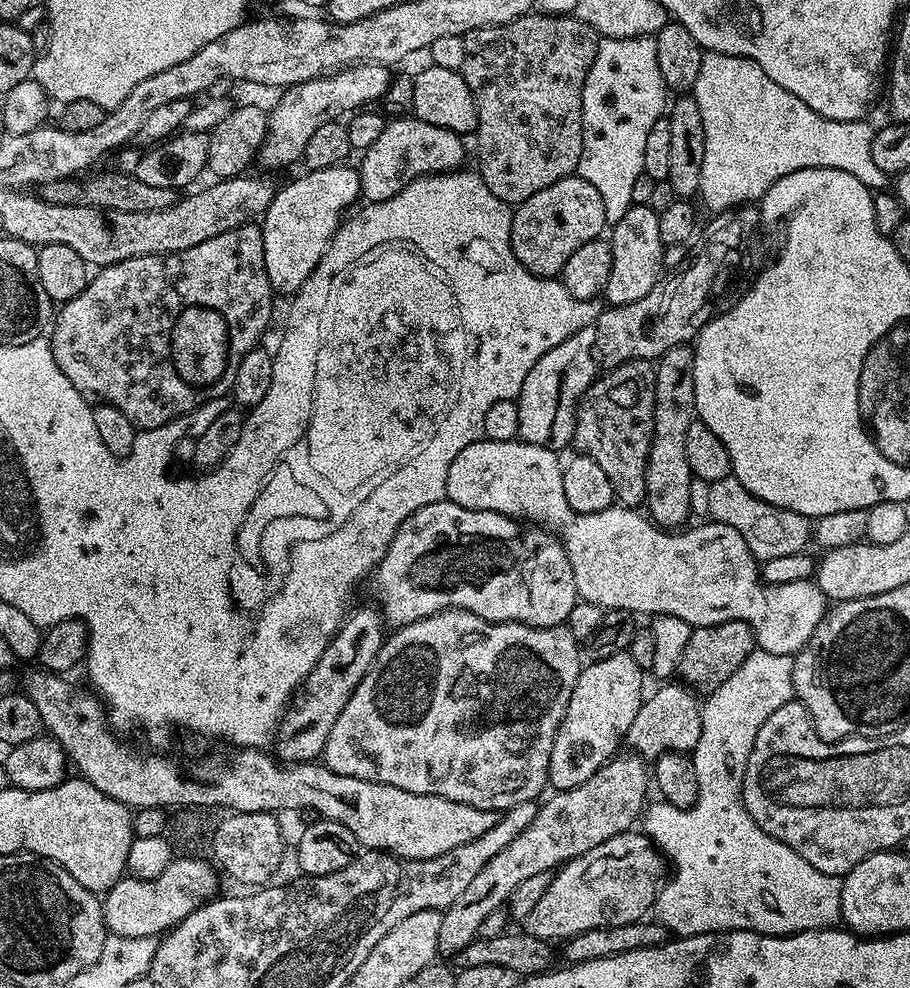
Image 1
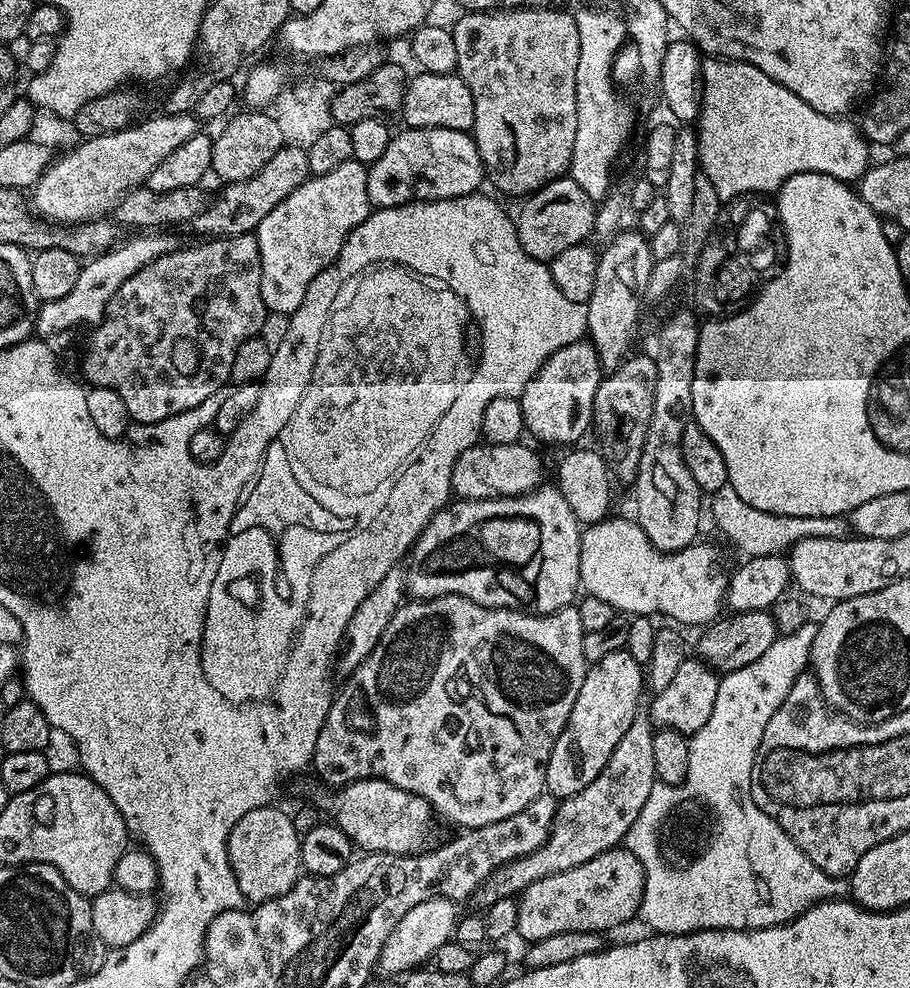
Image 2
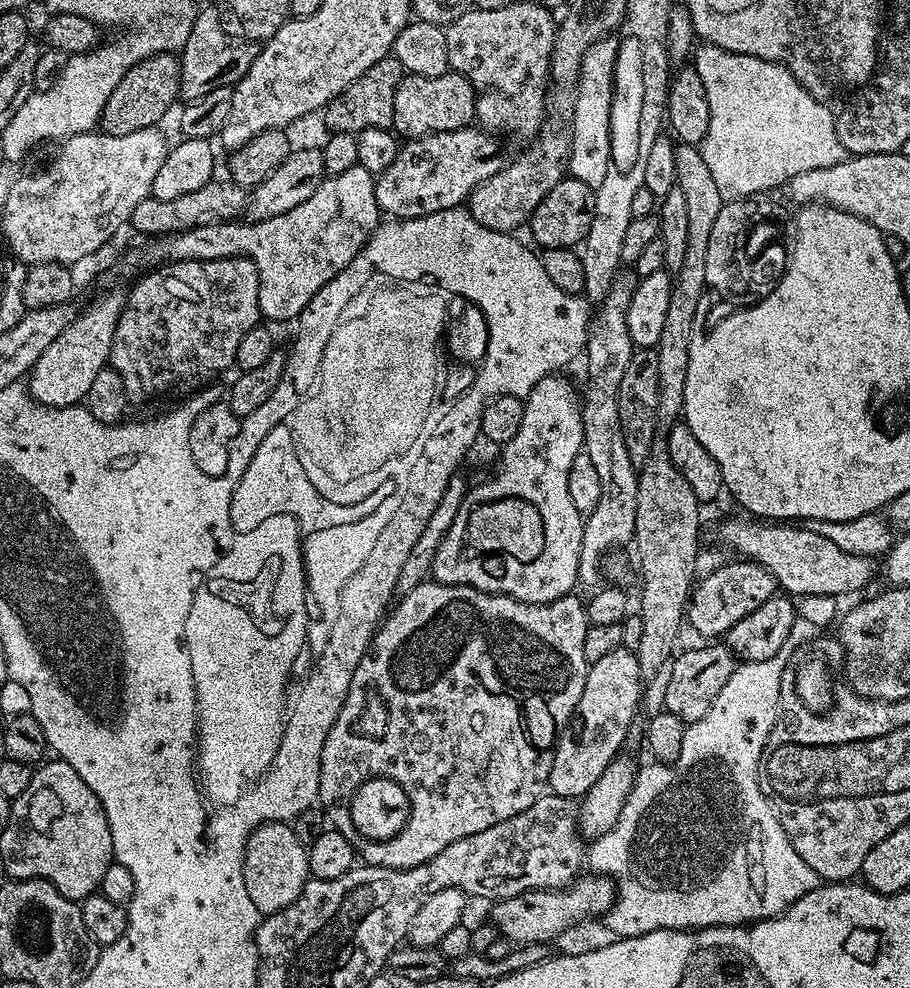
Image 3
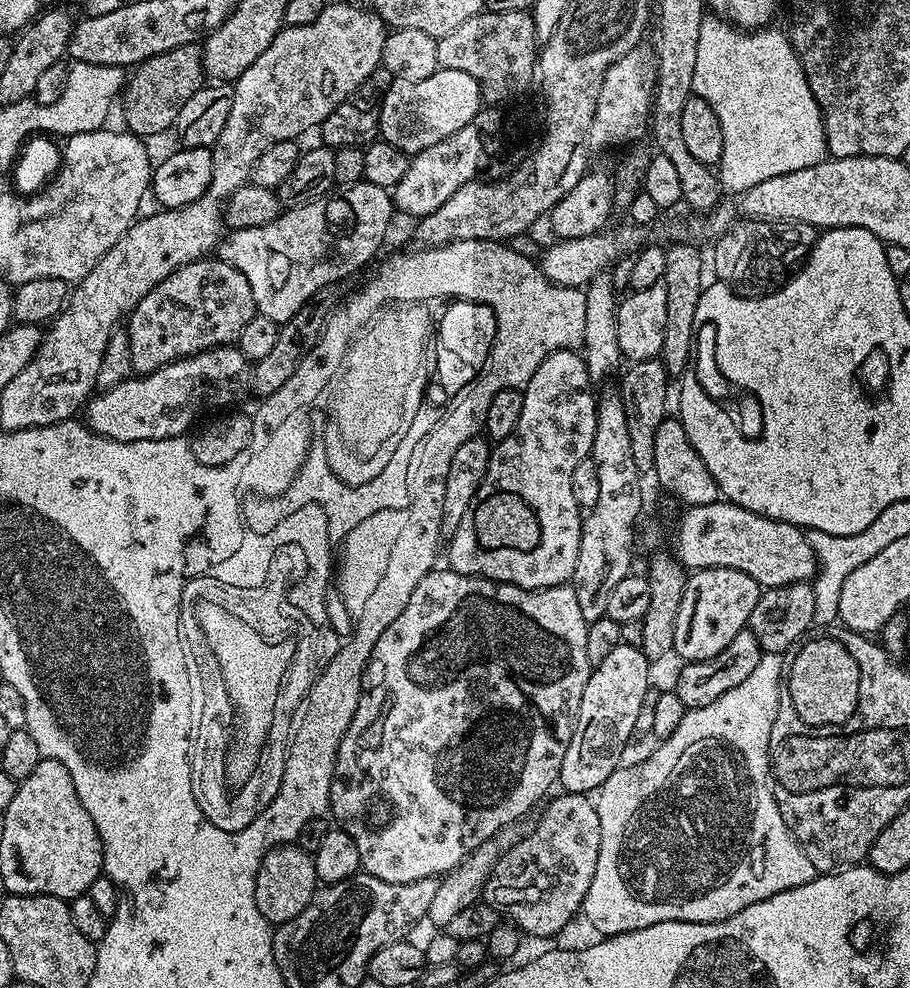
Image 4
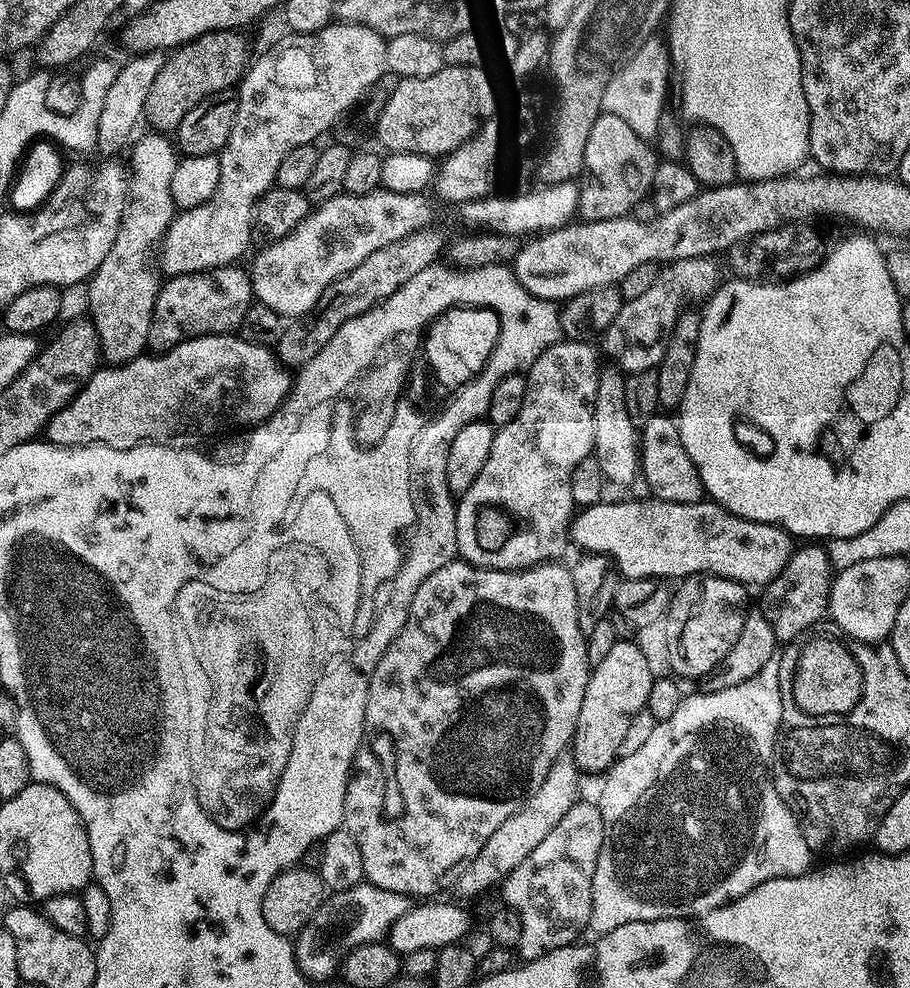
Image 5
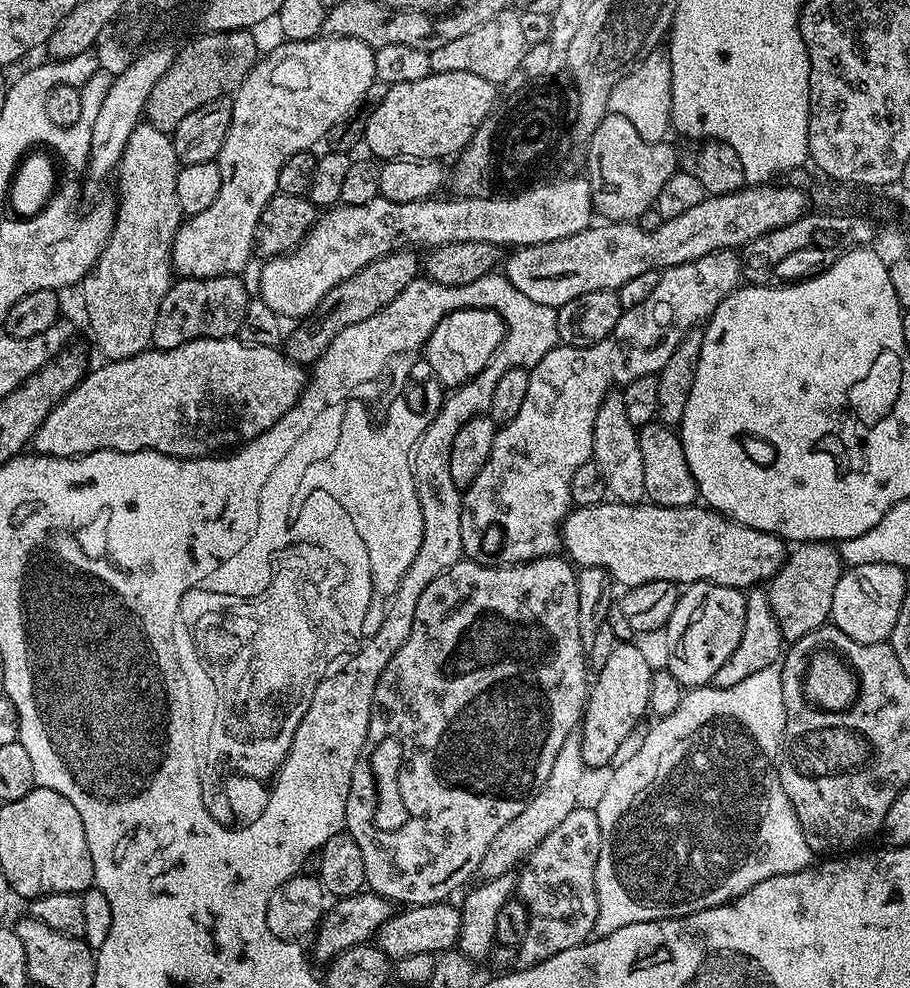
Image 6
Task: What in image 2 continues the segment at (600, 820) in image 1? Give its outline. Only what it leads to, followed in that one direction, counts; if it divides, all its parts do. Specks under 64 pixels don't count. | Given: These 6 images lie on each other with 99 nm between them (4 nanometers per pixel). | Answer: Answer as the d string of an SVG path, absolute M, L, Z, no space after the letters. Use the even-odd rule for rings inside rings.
M637 714L634 722L630 722L630 730L622 734L622 744L614 746L610 762L602 766L602 774L598 774L586 790L578 790L578 794L563 797L557 803L556 817L544 845L522 858L503 864L476 889L474 900L481 906L493 904L500 896L519 894L550 874L582 866L582 862L590 862L598 858L598 854L617 847L630 826L634 826L634 818L638 818L642 806L653 799L655 792L652 791L658 788L653 731L651 715Z

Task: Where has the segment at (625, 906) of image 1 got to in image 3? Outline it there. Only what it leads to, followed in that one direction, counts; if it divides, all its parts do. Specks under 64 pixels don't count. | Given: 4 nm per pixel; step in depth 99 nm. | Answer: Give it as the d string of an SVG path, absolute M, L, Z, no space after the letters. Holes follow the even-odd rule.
M584 874L572 881L567 888L535 888L532 892L523 892L505 900L495 901L491 905L491 923L503 939L512 941L513 945L548 944L556 942L575 924L588 920L591 916L603 917L612 909L616 901L616 886L610 876Z

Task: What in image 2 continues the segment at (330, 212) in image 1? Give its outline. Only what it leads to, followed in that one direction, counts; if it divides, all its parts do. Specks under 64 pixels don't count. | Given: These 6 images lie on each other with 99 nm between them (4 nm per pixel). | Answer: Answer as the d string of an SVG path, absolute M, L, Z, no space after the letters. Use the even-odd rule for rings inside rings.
M347 160L330 174L312 176L262 218L254 235L262 258L262 298L269 313L298 310L310 282L336 261L348 235L368 217L367 181L367 167Z

